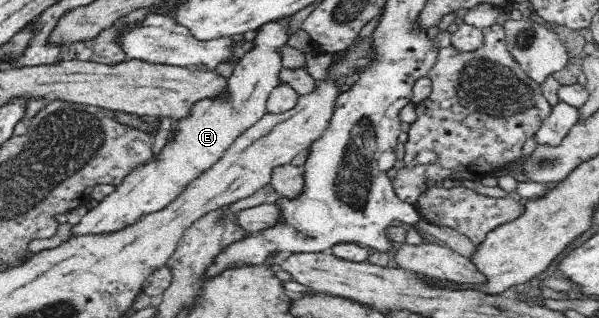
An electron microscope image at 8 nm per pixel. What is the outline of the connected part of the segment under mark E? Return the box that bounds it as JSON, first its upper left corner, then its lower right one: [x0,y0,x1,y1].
[71,18,291,236]

